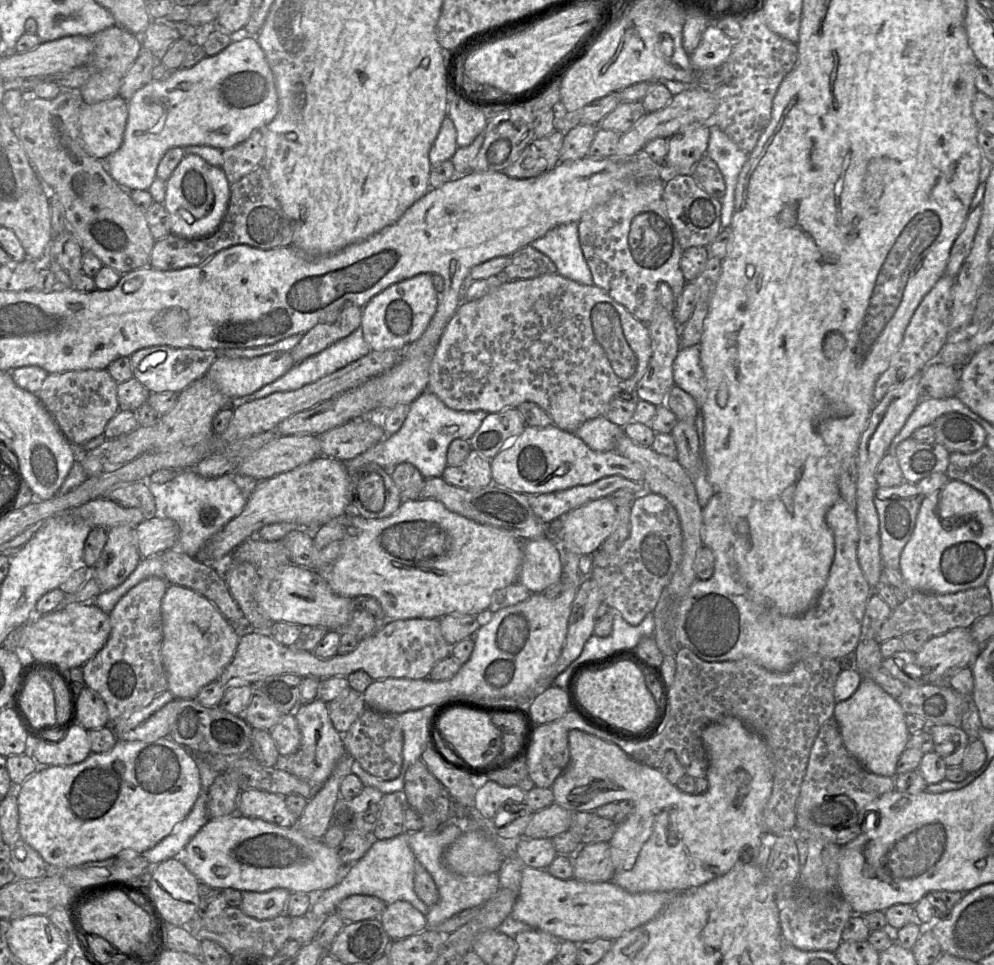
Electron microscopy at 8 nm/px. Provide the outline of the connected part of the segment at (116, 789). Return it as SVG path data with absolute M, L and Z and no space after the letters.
M161 737L155 741L118 741L107 752L91 753L84 761L67 766L45 766L36 769L18 788L16 792L18 804L18 834L29 846L35 849L52 869L77 866L90 861L101 861L118 855L121 851L143 853L164 839L174 827L183 821L191 811L201 791L201 782L196 758L185 747L177 744L169 737Z

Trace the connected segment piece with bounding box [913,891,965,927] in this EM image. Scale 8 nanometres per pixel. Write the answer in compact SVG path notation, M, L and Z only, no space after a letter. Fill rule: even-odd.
M934 891L920 899L913 907L916 921L924 927L946 917L965 893Z

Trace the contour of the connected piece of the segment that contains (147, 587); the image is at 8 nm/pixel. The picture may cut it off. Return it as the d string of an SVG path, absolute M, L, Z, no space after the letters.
M152 576L132 587L108 613L110 634L106 643L81 667L86 687L97 692L105 702L110 725L167 690L161 659L161 600L168 585L165 579Z

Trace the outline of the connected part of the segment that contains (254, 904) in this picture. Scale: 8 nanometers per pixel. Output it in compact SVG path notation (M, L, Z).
M277 888L267 892L242 892L239 908L248 916L257 920L275 918L286 911L291 892Z

